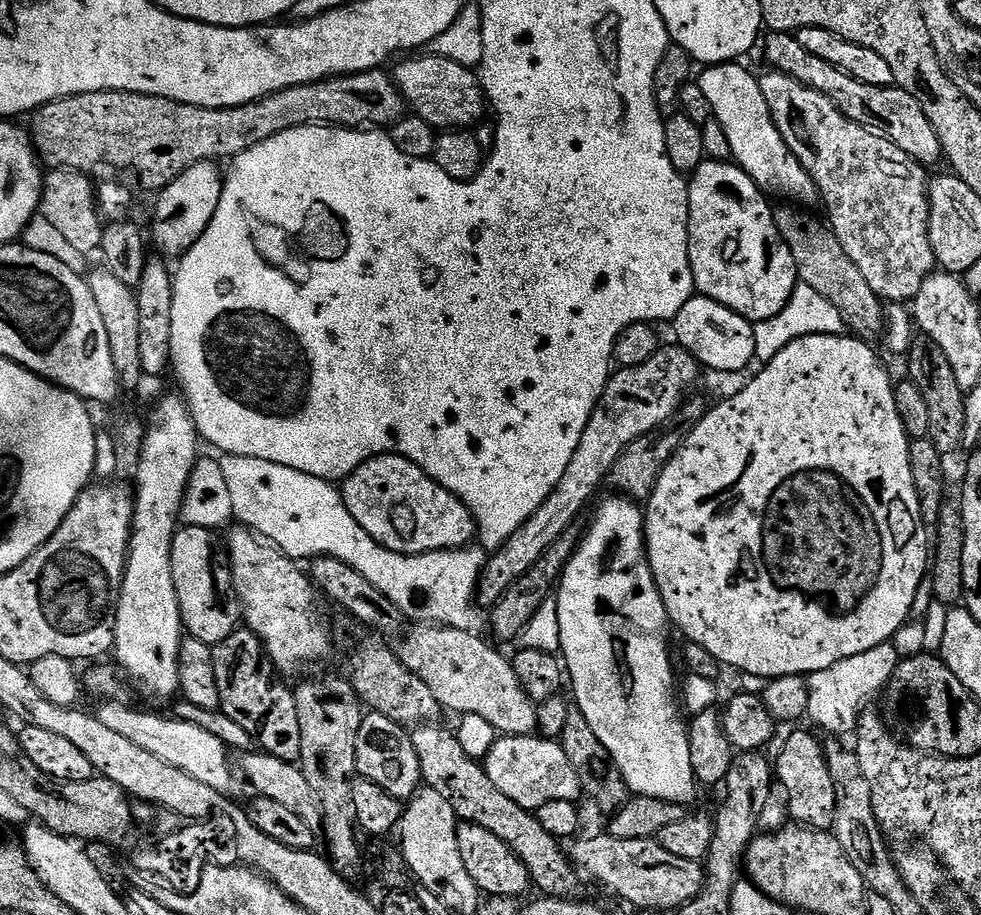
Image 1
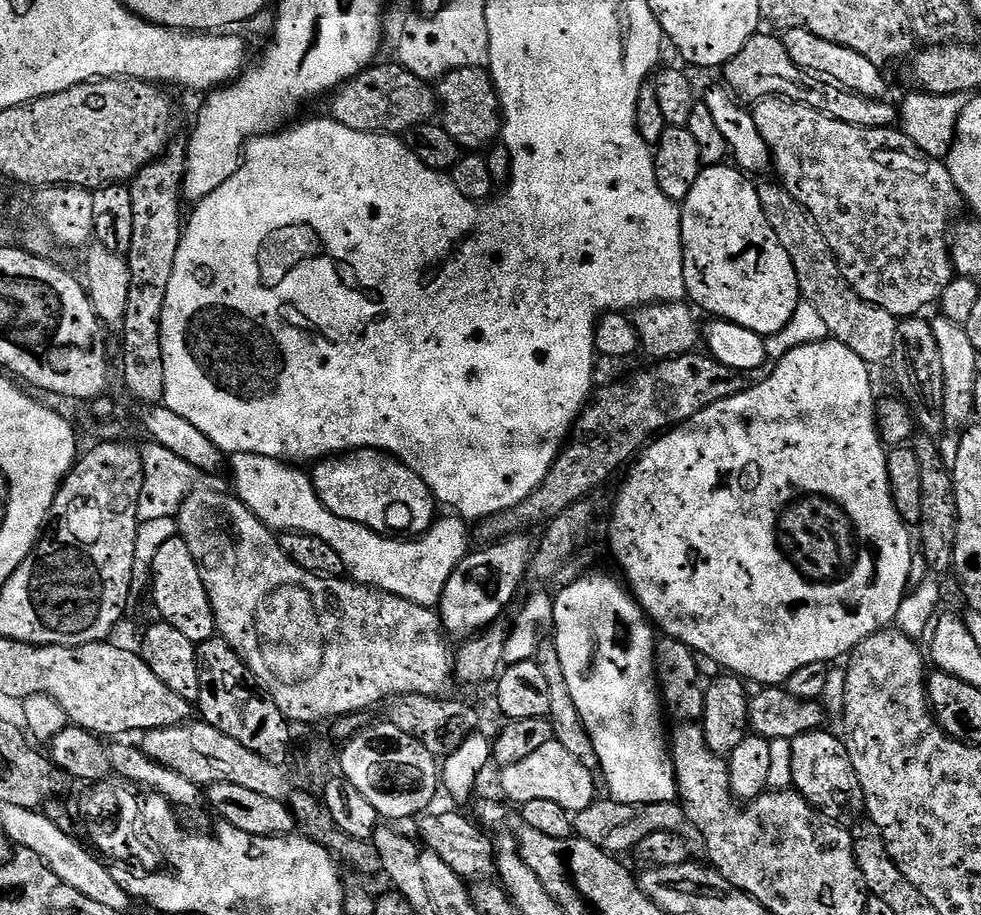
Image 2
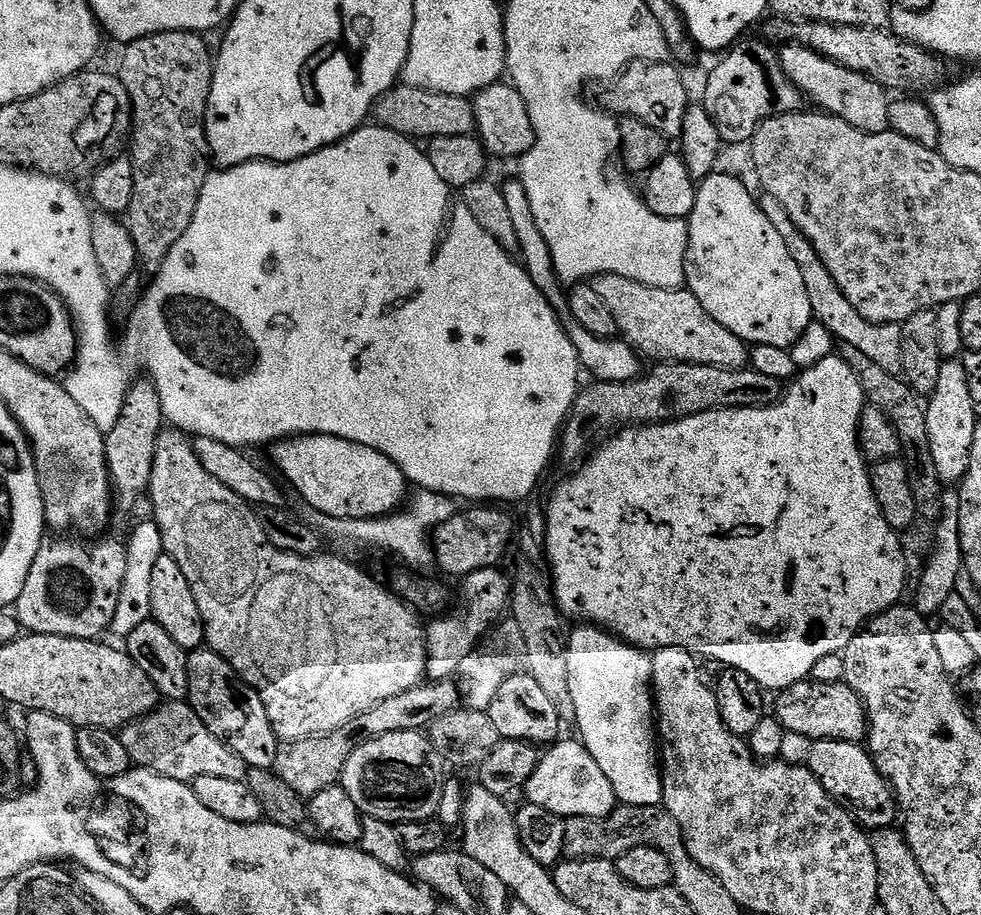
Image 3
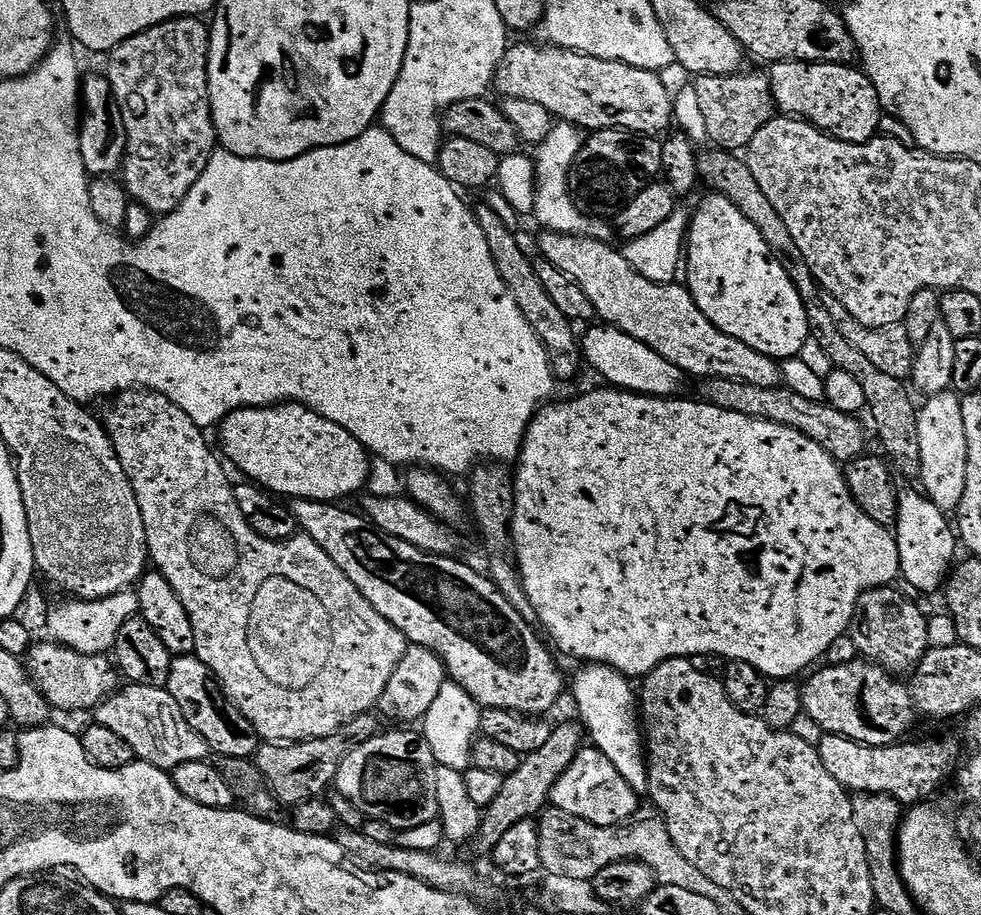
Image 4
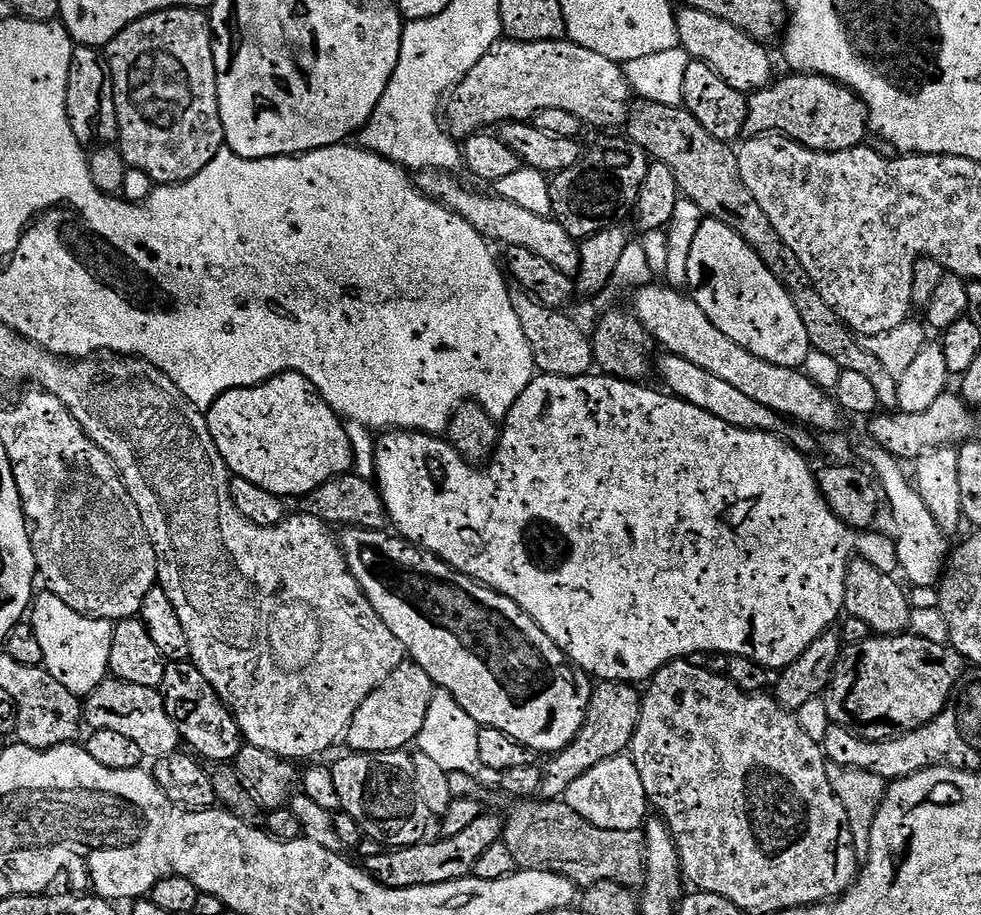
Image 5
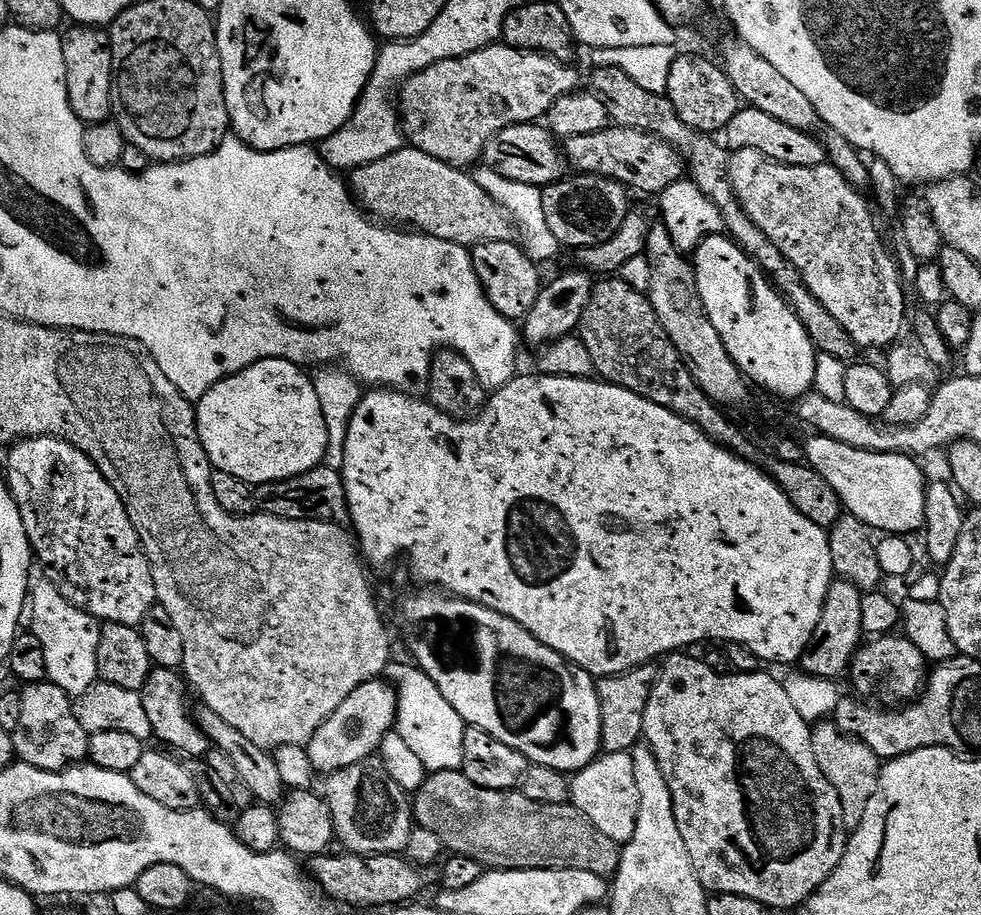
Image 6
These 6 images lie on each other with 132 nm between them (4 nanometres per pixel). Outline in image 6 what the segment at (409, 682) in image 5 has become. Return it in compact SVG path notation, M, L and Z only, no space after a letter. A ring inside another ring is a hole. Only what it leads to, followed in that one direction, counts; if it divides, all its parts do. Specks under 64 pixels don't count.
M377 678L358 686L322 726L308 739L306 745L310 762L315 771L331 774L346 766L375 757L380 751L380 743L388 732L393 731L396 723L396 689L387 679Z

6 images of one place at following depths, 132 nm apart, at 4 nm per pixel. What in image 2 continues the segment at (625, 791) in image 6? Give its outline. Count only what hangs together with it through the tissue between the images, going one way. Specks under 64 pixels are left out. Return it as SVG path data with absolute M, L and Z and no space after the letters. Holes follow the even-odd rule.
M556 739L546 742L539 750L534 750L530 758L522 762L512 764L509 768L499 773L500 788L513 800L517 806L523 806L530 802L558 802L567 812L577 813L586 810L592 804L597 803L596 780L593 769L582 766L574 754L566 750Z

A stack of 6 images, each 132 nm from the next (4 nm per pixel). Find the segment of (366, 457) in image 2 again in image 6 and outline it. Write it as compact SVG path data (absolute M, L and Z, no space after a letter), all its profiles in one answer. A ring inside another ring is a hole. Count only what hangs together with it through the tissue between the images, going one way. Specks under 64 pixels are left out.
M259 360L238 374L219 380L199 400L195 405L198 438L215 471L234 474L234 478L242 478L242 482L255 486L294 478L323 465L328 445L326 418L322 418L316 381L304 372L307 371L301 365L289 360Z

